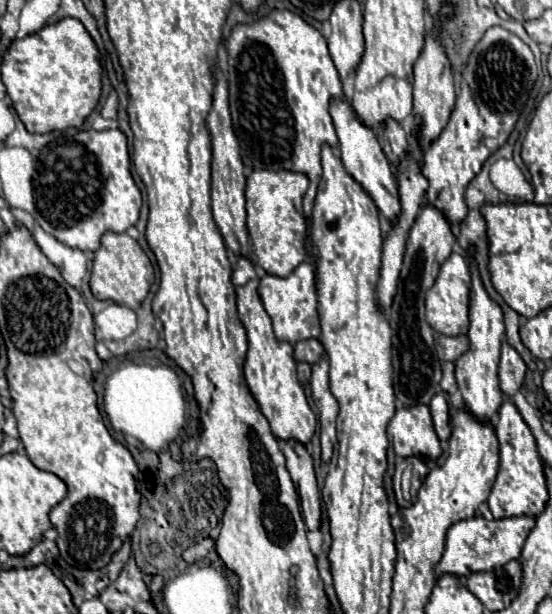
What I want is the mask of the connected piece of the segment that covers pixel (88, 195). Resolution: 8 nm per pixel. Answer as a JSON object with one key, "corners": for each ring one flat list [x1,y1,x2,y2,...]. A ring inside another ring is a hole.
{"corners":[[65,130,57,134,51,144,47,144,39,158,33,176,35,192,35,220,37,224,55,236,59,242,79,248,79,250,97,250,101,236,109,232,125,232,129,226,135,226,141,208,141,192,131,176,131,162,127,150,127,138,121,130]]}

